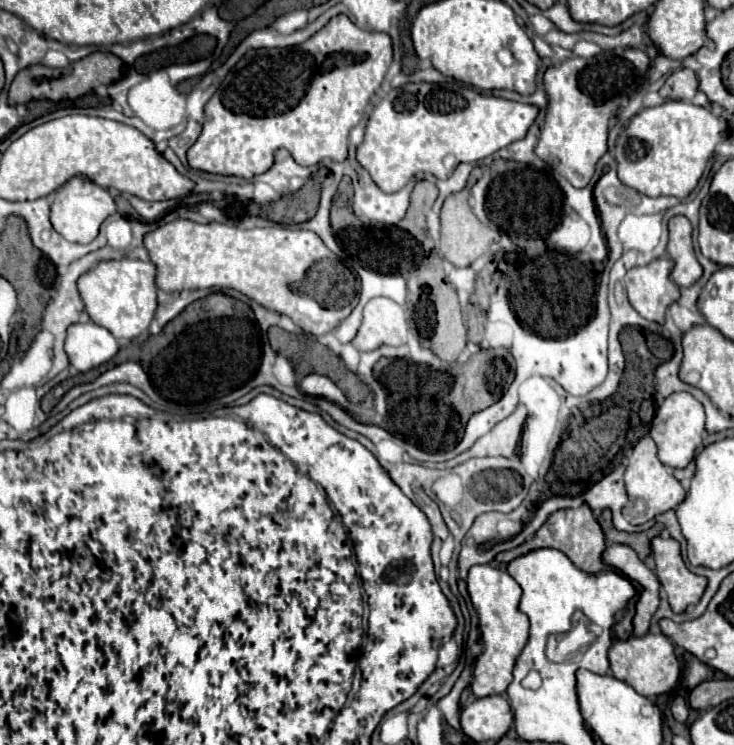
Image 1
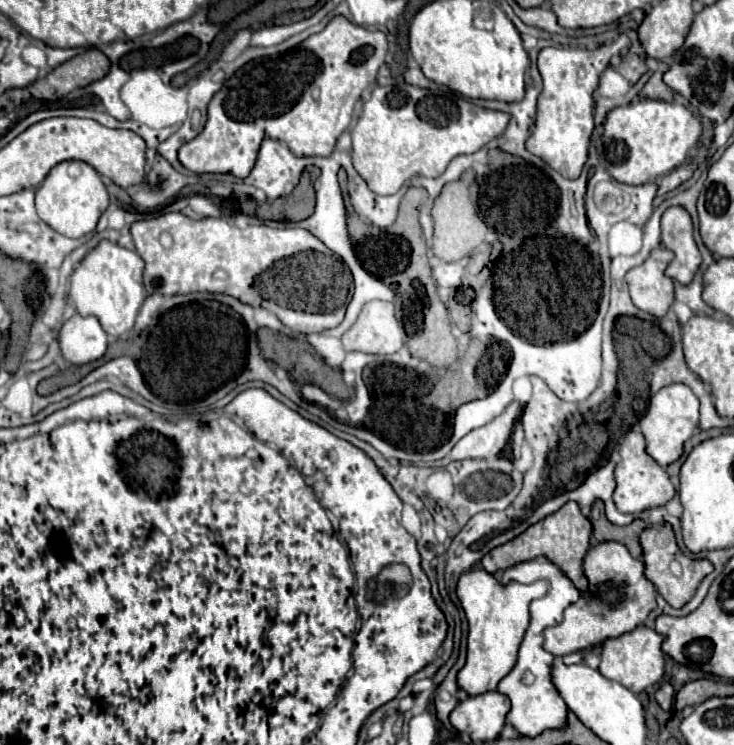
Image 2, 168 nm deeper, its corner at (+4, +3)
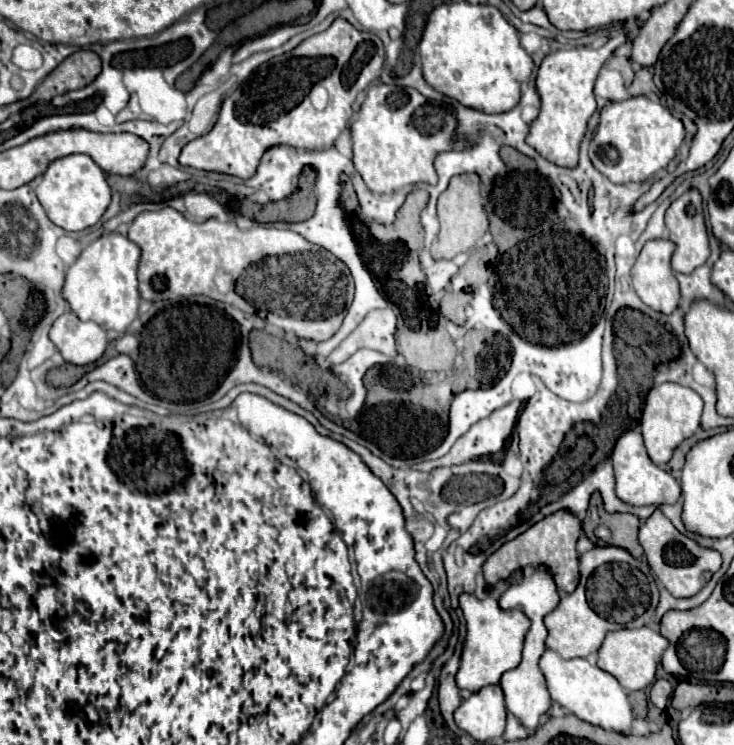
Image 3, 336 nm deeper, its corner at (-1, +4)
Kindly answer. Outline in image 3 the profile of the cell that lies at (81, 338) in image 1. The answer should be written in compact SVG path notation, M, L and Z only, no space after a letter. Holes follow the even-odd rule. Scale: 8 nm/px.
M72 312L62 314L54 322L50 340L70 364L92 364L102 358L108 346L108 334L100 324L84 322Z

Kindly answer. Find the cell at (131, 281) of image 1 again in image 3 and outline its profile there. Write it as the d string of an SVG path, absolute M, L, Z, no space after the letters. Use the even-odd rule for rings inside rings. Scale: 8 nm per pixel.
M118 232L102 234L78 256L78 260L66 272L64 298L72 306L74 314L82 320L94 320L104 330L126 332L138 316L140 292L138 292L138 260L140 248Z

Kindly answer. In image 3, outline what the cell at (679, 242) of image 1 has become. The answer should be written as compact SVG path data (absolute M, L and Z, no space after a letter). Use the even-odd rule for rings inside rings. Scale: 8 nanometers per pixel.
M688 190L686 194L682 194L678 200L674 200L670 204L670 208L666 210L666 226L670 230L670 240L676 244L676 250L672 254L674 272L690 274L708 260L708 256L710 256L708 234L706 234L706 226L704 226L702 198L700 198L698 190Z

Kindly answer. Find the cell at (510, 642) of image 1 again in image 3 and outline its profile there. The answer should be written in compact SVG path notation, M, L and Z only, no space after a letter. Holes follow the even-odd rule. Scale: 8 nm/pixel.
M462 594L460 596L460 608L466 618L466 642L462 650L460 670L456 674L456 684L462 690L478 692L484 686L498 684L500 676L520 664L522 658L522 646L526 632L530 628L530 618L522 612L522 608L502 610L498 600L492 596L478 598L474 594Z

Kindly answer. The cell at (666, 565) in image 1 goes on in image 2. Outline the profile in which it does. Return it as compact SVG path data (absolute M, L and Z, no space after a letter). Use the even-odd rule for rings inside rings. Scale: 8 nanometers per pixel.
M669 523L647 527L641 533L641 547L643 547L643 561L645 561L645 577L655 585L655 589L663 595L663 599L671 607L683 607L697 591L697 585L713 571L713 565L707 559L689 559L677 547L675 533Z

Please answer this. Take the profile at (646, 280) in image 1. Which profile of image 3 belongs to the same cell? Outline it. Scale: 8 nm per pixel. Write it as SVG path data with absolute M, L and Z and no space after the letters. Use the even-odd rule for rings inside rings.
M650 240L644 244L636 264L632 266L632 284L634 284L636 294L640 296L640 300L644 304L648 304L650 308L654 308L662 314L672 314L680 302L680 286L670 268L670 256L672 256L674 248L676 246L670 240Z

